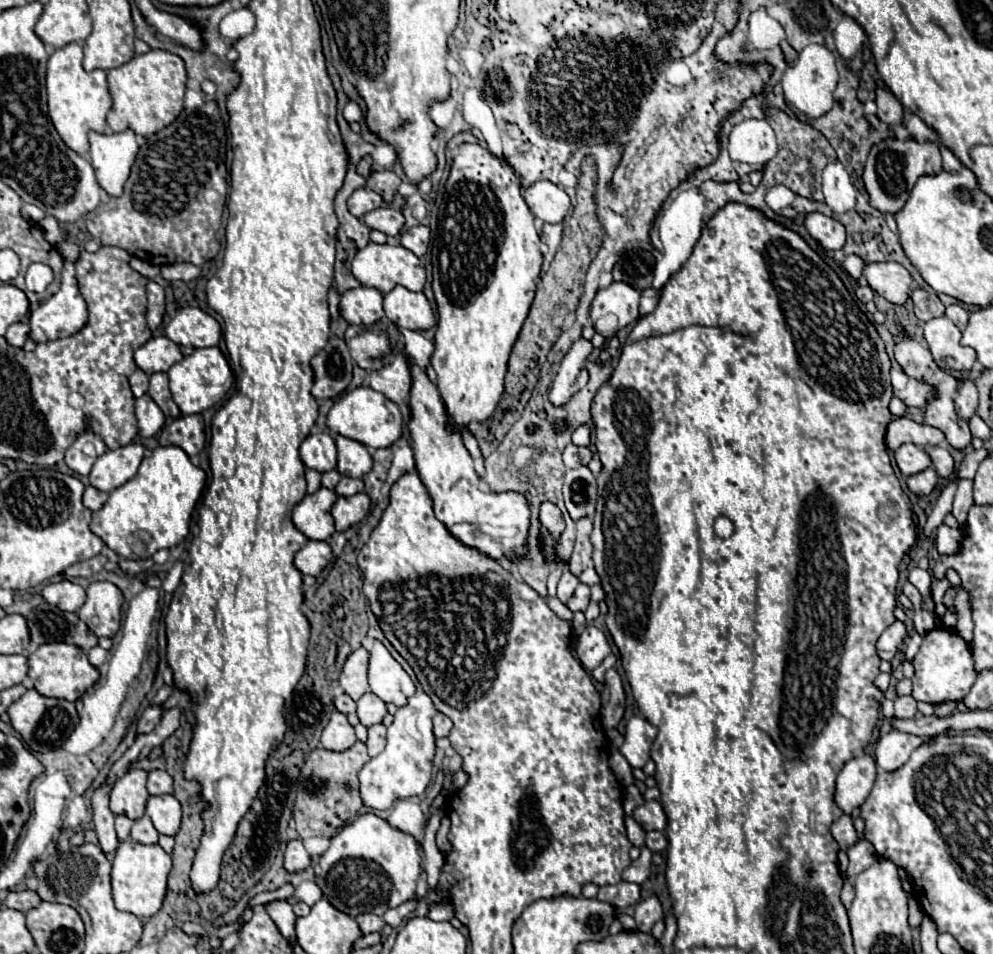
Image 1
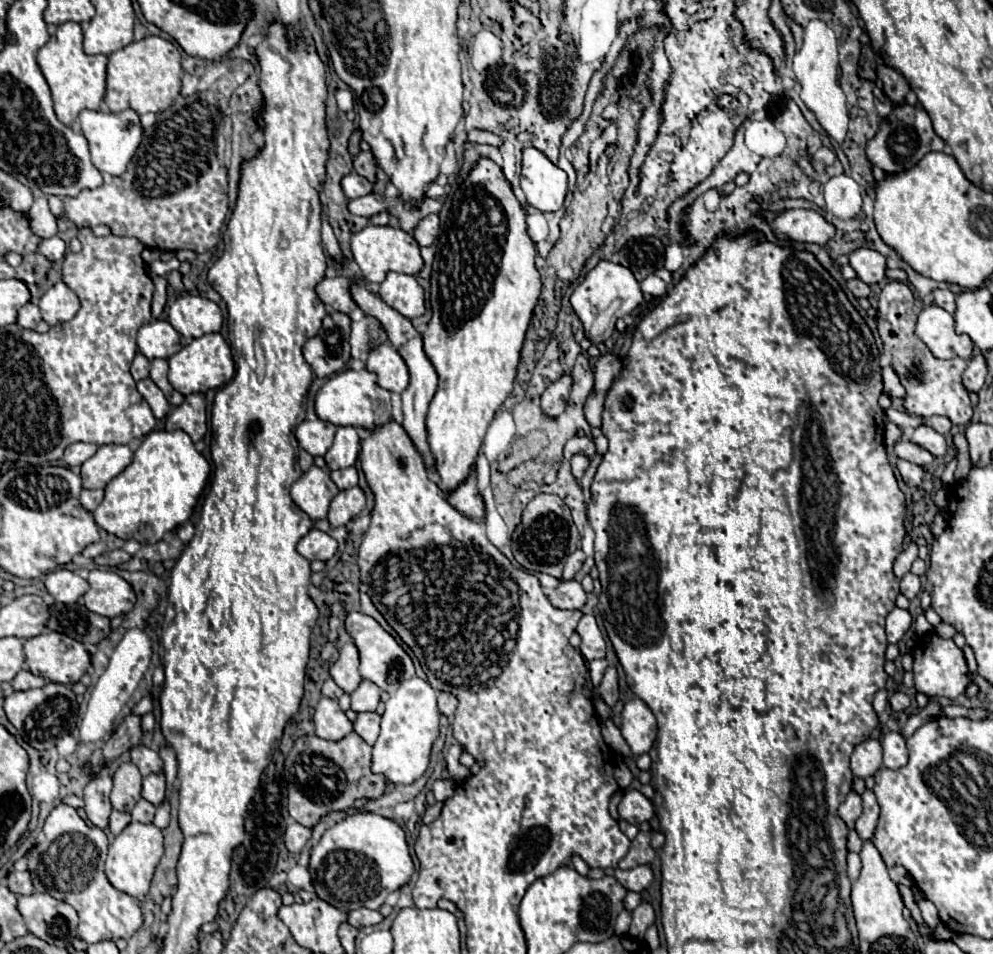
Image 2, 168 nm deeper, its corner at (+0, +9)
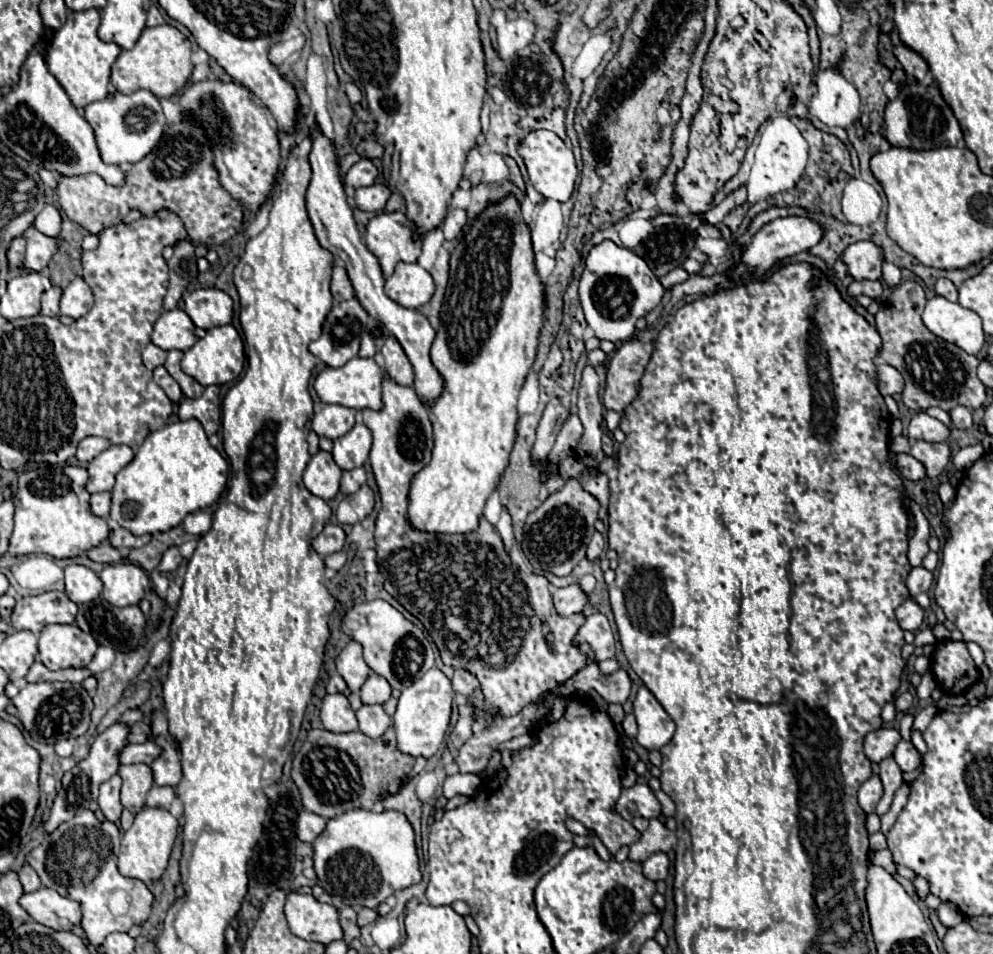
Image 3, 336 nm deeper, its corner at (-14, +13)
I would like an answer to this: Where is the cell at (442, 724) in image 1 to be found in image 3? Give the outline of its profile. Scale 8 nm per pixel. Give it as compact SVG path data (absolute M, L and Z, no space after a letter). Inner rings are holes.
M456 670L452 678L452 686L454 686L454 692L462 696L470 696L480 686L480 682L470 670Z

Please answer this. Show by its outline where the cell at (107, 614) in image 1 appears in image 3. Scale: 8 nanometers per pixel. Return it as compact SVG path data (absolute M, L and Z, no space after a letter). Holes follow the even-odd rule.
M132 562L104 566L100 580L104 584L102 594L112 606L138 604L150 592L150 580L146 572Z

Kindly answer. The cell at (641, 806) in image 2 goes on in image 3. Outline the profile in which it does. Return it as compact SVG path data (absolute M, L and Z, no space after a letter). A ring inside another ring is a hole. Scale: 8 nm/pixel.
M638 782L630 788L624 788L620 798L614 804L614 810L624 820L632 820L634 816L642 816L648 820L662 816L662 806L660 806L658 798L650 790L650 786L644 782Z

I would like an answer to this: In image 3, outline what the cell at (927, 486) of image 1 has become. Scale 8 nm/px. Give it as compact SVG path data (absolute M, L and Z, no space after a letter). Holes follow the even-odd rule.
M896 454L896 466L904 478L910 478L910 480L926 478L924 466L910 454Z

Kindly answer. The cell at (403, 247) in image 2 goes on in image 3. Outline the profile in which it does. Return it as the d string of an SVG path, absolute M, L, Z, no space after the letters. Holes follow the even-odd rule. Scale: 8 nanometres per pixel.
M382 212L366 226L366 246L380 260L388 278L398 262L416 262L422 242L414 240L414 226L404 212Z

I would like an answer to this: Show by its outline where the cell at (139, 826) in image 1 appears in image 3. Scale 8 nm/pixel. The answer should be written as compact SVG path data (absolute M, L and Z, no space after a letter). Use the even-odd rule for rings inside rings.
M152 786L148 796L146 796L146 806L156 806L156 808L170 808L172 800L176 798L172 786Z

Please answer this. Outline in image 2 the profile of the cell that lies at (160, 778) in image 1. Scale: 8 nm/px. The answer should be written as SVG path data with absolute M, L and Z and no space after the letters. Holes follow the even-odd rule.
M136 746L130 750L130 756L132 756L132 762L140 768L140 774L142 776L148 776L148 774L156 774L156 772L162 772L164 768L164 762L162 758L158 756L158 752L146 748L146 746Z

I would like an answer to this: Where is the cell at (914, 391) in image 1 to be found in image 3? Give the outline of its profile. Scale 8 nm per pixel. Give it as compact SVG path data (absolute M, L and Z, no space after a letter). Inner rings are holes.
M878 362L876 364L876 384L882 396L892 396L892 394L902 392L904 380L896 368L888 366L886 362Z

